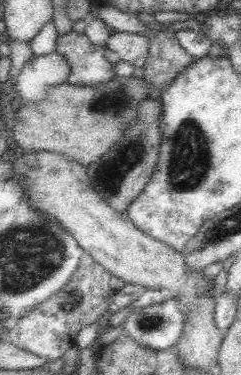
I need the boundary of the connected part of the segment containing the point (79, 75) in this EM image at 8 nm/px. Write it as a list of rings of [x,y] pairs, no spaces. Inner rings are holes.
[[[71,31],[58,36],[56,51],[71,66],[66,82],[98,89],[116,77],[114,64],[105,59],[105,48],[91,43],[85,33]]]

